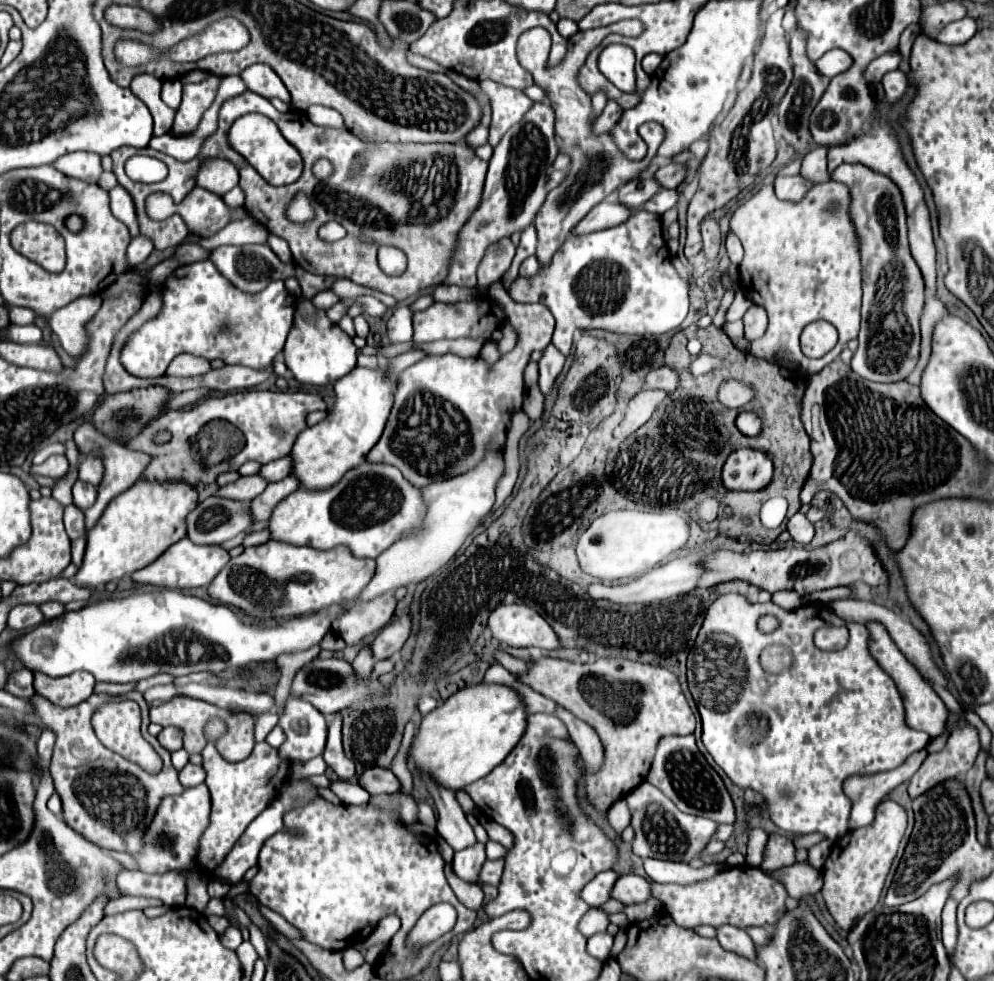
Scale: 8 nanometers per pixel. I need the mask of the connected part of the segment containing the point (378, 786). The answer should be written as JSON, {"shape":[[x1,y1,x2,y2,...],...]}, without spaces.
{"shape":[[369,767,369,771,363,771,357,779,357,783,369,793,369,795,381,795,381,793,399,793,399,781,391,773,391,769,385,767]]}

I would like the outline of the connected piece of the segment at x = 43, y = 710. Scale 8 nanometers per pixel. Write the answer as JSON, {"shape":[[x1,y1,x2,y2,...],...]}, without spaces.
{"shape":[[131,691,119,699,131,699,137,701,143,713,143,737,153,745,157,755,163,759,163,769,159,773,147,773,143,767,137,763,131,763,117,755,115,751,107,749,95,735,91,727,91,717,93,711,101,703,111,703,117,701,117,697,111,695,91,695,87,701,75,705,75,707,57,707,51,701,35,695,31,697,31,705,35,709,33,715,25,715,27,725,37,725,41,729,49,727,55,731,57,741,55,741,55,751,51,759,51,777,55,783,55,791,61,797,63,803,63,819,65,823,81,833,87,841,99,845,101,849,107,851,123,851,137,855,141,853,141,839,145,837,145,831,149,823,153,821,153,815,161,803,163,797,169,795,181,795,183,785,177,779,177,771,171,765,171,755,165,751,159,741,147,733,149,725,149,705,145,703,143,695,137,691]]}

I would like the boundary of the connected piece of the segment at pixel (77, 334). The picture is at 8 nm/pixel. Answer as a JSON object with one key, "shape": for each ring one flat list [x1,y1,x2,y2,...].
{"shape":[[87,295,61,307,61,311,53,311,53,315,47,317,47,323,57,333,63,349,71,357,79,357,85,351,89,341,85,333,85,325,93,319,99,307,101,307,101,297]]}

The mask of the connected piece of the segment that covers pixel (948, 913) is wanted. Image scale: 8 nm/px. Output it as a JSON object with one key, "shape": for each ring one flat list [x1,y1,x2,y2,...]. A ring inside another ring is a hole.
{"shape":[[951,897,943,907,943,945,951,953,957,943,957,923,955,923,957,901]]}

